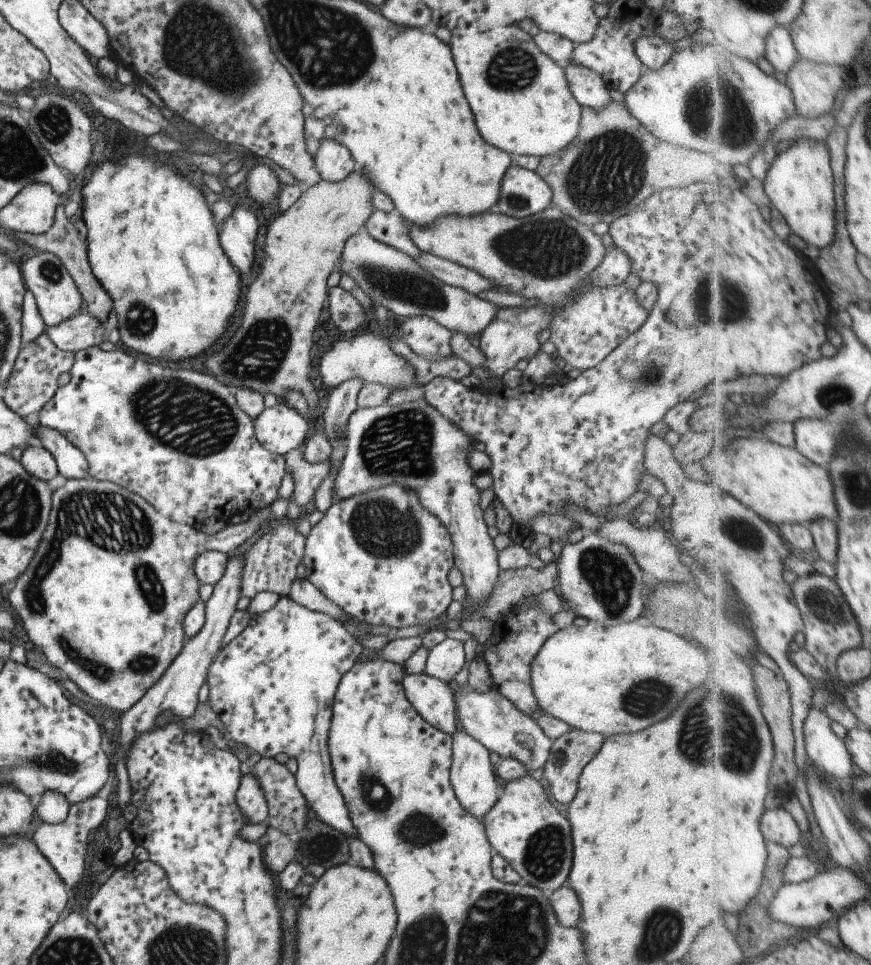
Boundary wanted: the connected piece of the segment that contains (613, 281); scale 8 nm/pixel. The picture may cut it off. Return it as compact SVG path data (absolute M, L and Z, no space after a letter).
M612 246L604 254L603 260L591 270L587 282L593 286L615 286L627 278L629 274L629 258L623 250Z

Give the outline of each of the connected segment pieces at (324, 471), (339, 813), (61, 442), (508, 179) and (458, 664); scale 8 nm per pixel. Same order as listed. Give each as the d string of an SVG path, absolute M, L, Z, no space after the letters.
M295 449L282 456L284 458L284 469L293 478L293 500L297 508L307 504L313 497L315 488L321 484L321 480L327 478L331 462L327 459L323 464L309 465L300 458L300 450Z
M281 596L278 598L275 605L269 610L250 616L247 626L235 636L235 638L230 642L227 642L227 645L223 646L223 648L221 648L221 650L215 655L215 658L208 666L206 674L208 686L207 701L209 708L218 715L219 720L223 723L225 730L227 730L227 738L230 739L230 742L243 744L243 746L246 746L250 751L254 750L257 752L261 757L273 757L275 754L281 752L288 757L293 757L297 764L294 778L296 780L297 788L299 789L299 792L301 792L301 796L305 798L308 806L311 807L313 812L315 812L317 819L321 822L327 823L331 828L339 830L339 832L341 832L344 837L347 836L347 838L355 838L356 830L353 828L351 820L349 820L349 814L347 814L347 809L345 808L345 804L343 804L343 797L339 794L333 780L331 762L327 752L327 737L330 718L332 717L331 708L333 704L333 695L335 694L337 684L339 684L339 679L351 668L351 666L353 666L359 653L363 649L362 646L357 644L353 636L351 636L346 626L341 624L339 620L333 620L331 616L327 616L327 614L323 614L323 612L313 612L313 610L303 608L303 606L295 604L289 596Z
M35 418L28 419L33 423L31 430L37 442L48 450L55 461L56 472L67 478L83 478L87 476L87 463L85 456L75 448L66 438L53 428L41 426Z
M511 163L499 180L499 200L491 210L525 218L551 205L551 189L537 174Z
M446 637L427 652L423 674L439 683L451 681L465 664L465 650L459 640Z

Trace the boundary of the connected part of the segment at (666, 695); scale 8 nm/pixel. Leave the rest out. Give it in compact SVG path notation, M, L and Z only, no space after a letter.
M639 616L634 621L611 626L585 622L583 626L568 625L558 629L547 640L543 640L543 646L531 660L529 682L538 708L547 716L561 720L569 728L597 732L603 737L609 737L637 732L659 720L665 720L679 706L681 698L685 698L689 690L703 684L709 668L715 672L713 678L716 678L717 672L726 672L729 661L725 652L706 650L702 645L695 644L695 641L681 634L677 636L665 630L663 625L657 628Z

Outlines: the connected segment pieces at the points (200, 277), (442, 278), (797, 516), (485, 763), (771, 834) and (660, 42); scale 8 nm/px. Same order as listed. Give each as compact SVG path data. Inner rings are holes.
M140 151L119 160L103 160L96 166L81 188L79 203L87 230L86 257L115 311L118 339L129 350L157 360L199 354L221 336L241 292L237 273L221 250L215 220L197 188L197 179L187 182L173 167L159 164L157 157L142 156Z
M421 252L413 260L425 272L429 272L431 276L435 276L444 285L449 284L449 286L455 286L470 292L472 295L485 290L494 290L497 292L497 286L493 286L491 280L487 280L485 276L479 276L479 273L473 272L473 270L465 268L460 264L437 258L437 256L427 254L426 252Z
M764 435L737 438L721 452L713 448L699 460L704 478L714 488L722 487L747 508L755 510L769 522L803 524L827 518L839 522L839 507L835 500L835 483L831 473L809 460L797 448L789 448L769 441Z
M455 730L449 736L451 736L451 788L453 788L459 804L467 810L467 814L481 821L483 816L487 814L487 810L494 806L495 800L497 800L495 788L498 786L497 780L495 780L495 769L489 763L490 752L463 731Z
M783 806L765 811L761 824L763 834L769 843L790 849L802 841L803 831L799 828L798 820L795 820L795 817L791 816Z
M659 35L641 36L633 44L635 54L643 67L659 70L671 56L673 47Z

